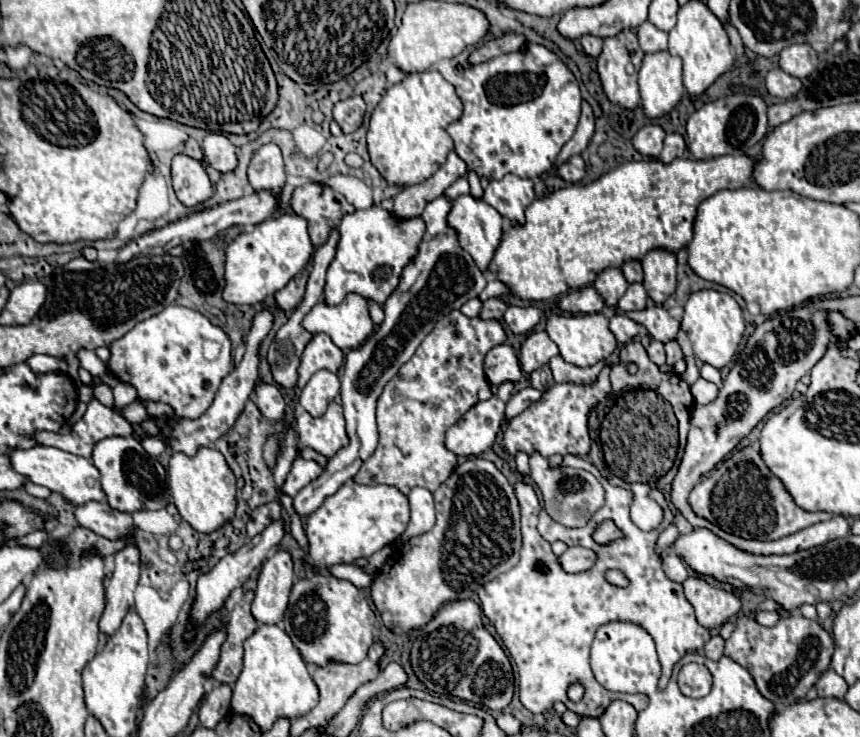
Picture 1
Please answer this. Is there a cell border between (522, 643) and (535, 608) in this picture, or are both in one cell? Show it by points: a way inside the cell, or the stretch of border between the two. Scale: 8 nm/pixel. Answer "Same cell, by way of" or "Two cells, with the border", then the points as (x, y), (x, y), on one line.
Same cell, by way of (523, 625)

